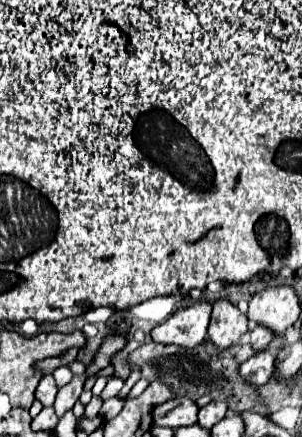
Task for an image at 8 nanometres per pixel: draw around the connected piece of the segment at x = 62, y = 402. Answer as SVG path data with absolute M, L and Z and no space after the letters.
M85 375L71 379L71 383L67 383L65 387L59 389L55 405L53 405L57 417L63 417L67 413L67 409L73 409L73 405L77 403L77 399L79 399L79 395L83 391L83 381L85 381Z

